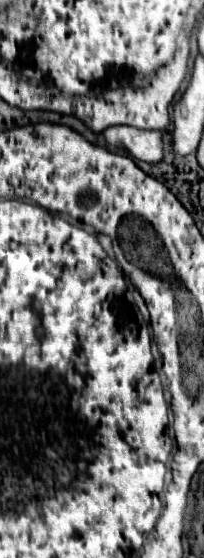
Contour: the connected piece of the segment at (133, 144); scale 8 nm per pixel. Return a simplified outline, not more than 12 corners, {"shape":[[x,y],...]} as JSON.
{"shape":[[114,125],[102,135],[134,159],[164,157],[160,131]]}

